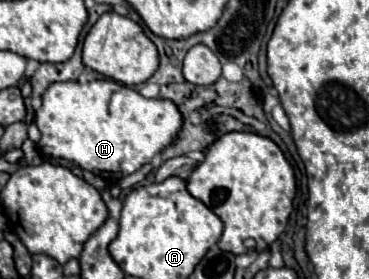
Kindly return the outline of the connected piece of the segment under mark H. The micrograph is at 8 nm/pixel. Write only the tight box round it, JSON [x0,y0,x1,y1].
[34,80,182,180]

